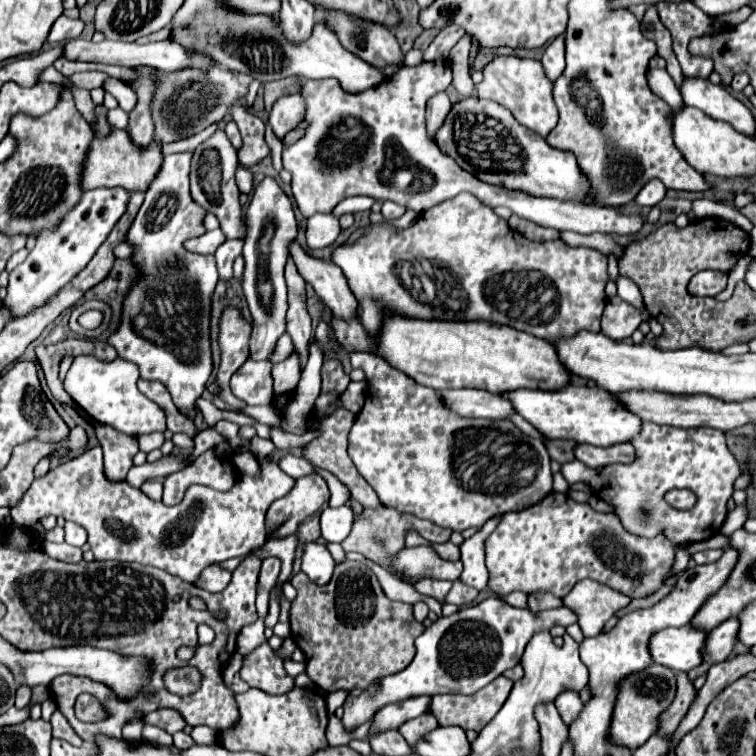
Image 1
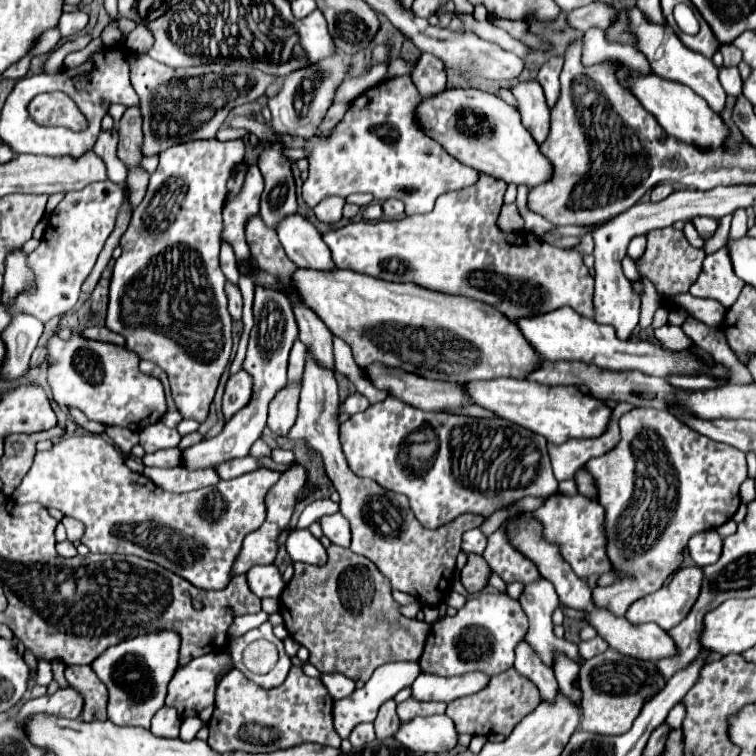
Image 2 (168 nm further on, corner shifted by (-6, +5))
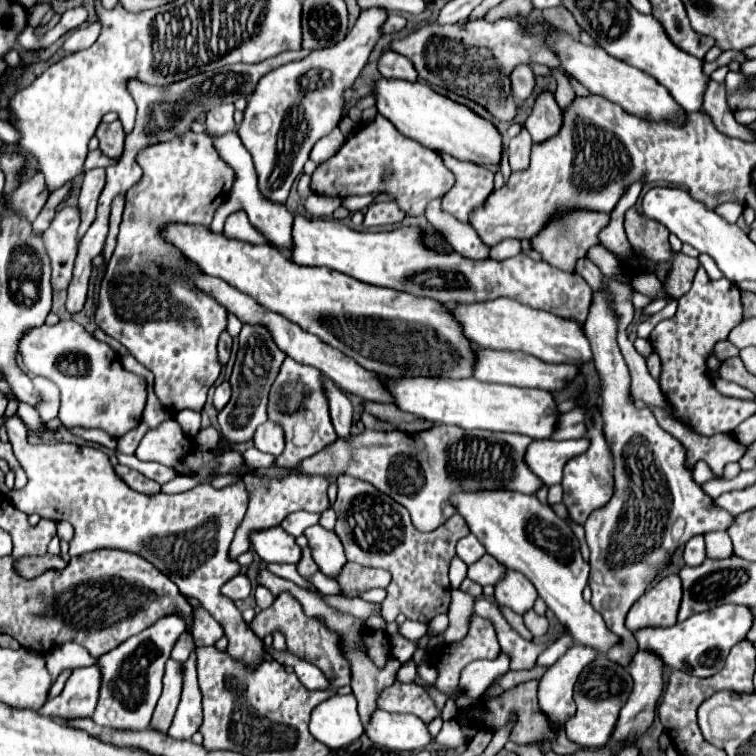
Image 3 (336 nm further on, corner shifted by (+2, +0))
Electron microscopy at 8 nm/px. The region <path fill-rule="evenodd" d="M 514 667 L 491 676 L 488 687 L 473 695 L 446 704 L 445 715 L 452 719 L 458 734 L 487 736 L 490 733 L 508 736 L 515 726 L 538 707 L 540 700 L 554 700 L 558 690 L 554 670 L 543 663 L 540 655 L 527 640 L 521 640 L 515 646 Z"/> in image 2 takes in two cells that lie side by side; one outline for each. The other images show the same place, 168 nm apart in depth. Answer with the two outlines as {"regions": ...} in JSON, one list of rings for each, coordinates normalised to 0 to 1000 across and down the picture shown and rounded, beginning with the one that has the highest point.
{"regions":[[[[689,847],[680,861],[681,886],[709,906],[717,926],[733,926],[738,903],[730,881],[718,877],[714,866],[697,847]]],[[[680,882],[649,894],[646,909],[626,919],[610,921],[608,925],[590,931],[589,946],[598,951],[606,971],[620,971],[624,974],[644,974],[648,970],[672,974],[681,960],[697,946],[702,944],[712,935],[714,918],[701,898],[688,893]]]]}

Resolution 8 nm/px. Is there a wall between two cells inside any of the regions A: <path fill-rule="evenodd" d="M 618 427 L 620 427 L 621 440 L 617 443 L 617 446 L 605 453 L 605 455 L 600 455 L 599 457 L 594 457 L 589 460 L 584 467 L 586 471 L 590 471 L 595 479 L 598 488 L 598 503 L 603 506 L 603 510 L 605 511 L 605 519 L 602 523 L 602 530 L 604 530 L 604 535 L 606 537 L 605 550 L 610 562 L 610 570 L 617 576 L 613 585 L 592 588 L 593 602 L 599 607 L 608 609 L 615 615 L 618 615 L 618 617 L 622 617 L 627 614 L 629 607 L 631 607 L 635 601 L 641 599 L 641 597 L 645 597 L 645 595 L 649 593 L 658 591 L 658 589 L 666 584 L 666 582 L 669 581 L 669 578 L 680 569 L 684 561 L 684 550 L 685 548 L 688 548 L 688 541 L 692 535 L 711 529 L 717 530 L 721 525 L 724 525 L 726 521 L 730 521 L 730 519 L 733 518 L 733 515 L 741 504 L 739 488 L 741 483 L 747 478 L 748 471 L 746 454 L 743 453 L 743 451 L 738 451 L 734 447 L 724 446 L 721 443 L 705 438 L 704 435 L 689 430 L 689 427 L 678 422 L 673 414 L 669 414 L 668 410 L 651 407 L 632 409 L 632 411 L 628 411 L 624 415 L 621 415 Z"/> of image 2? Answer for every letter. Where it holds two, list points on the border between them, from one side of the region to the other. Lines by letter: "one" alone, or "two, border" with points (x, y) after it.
A: one

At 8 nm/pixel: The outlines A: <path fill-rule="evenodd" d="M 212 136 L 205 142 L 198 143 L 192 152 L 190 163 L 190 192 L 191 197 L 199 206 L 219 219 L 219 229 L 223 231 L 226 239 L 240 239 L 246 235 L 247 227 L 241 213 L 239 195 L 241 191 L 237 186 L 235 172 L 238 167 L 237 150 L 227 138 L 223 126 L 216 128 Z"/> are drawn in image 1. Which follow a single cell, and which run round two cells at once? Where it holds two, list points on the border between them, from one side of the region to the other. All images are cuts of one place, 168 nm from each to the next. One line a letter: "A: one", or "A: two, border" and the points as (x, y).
A: one

